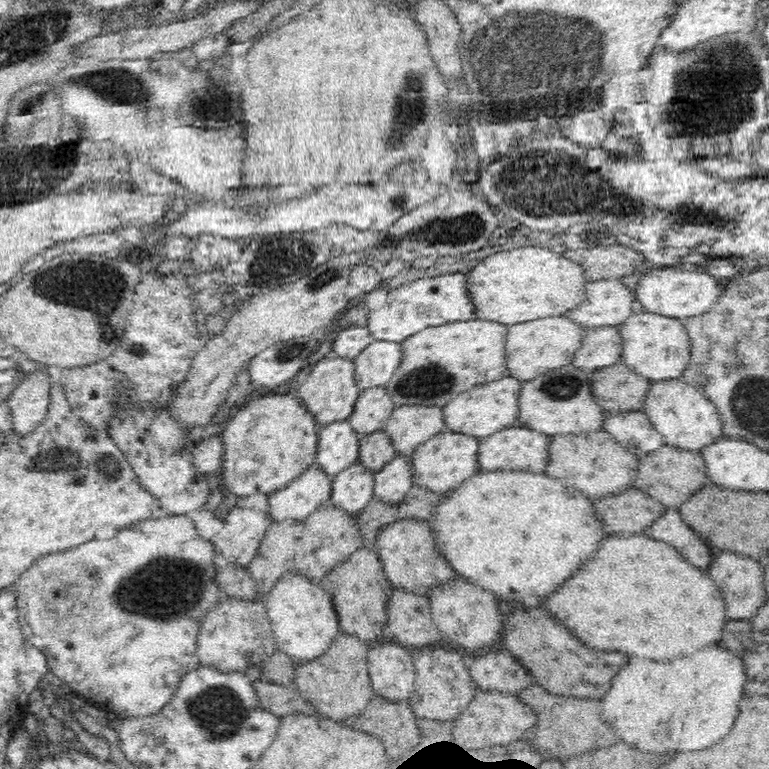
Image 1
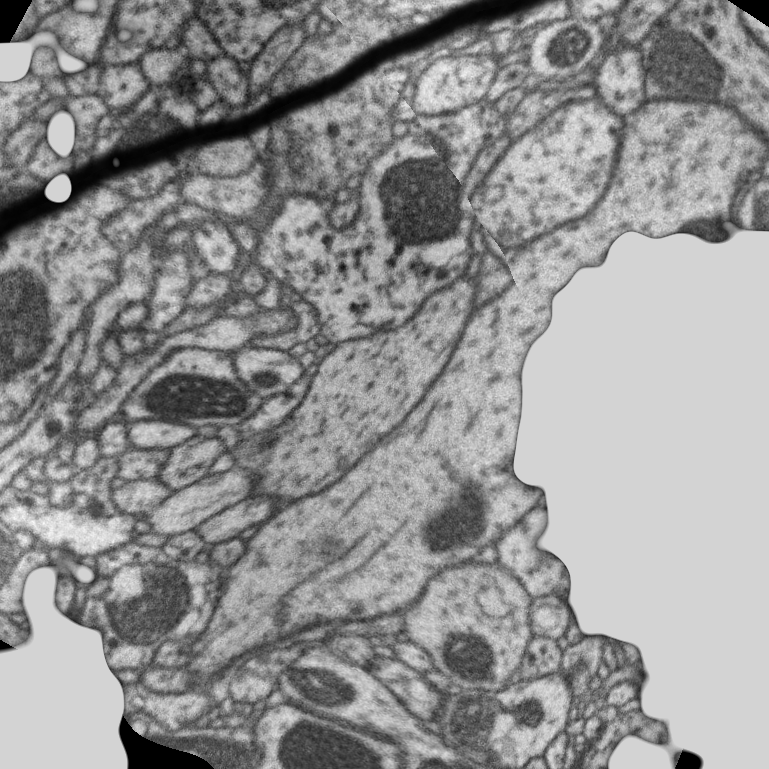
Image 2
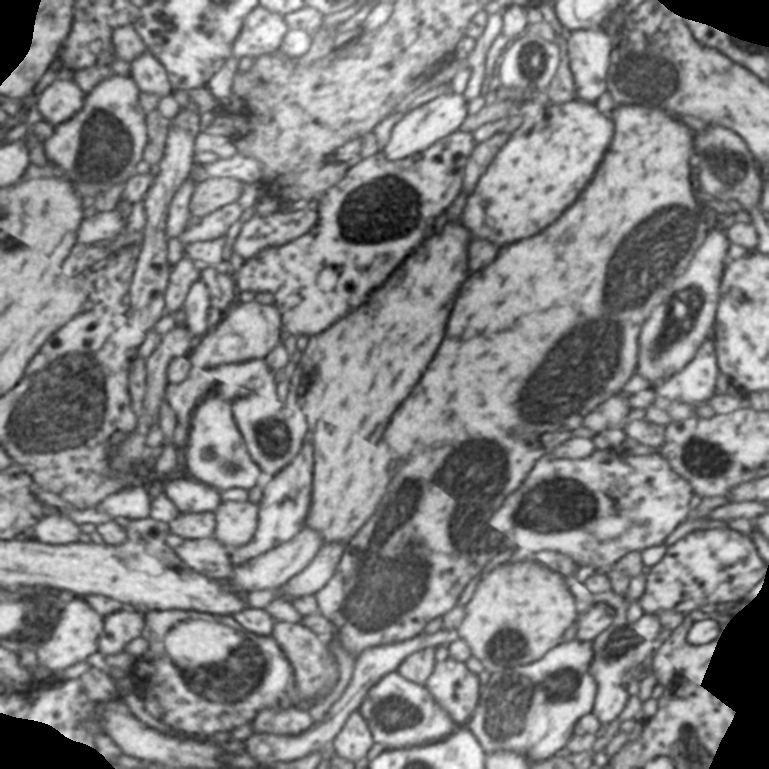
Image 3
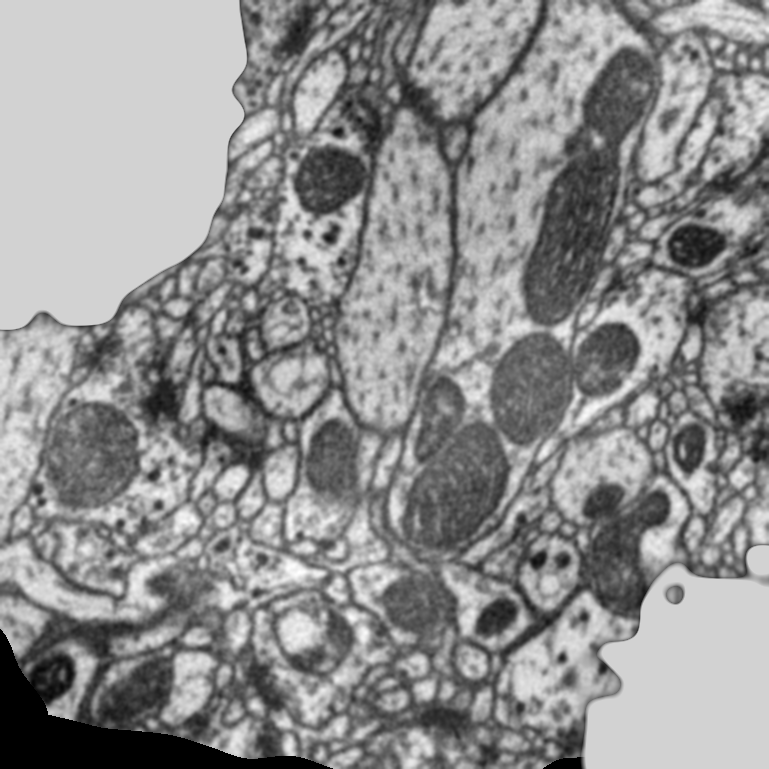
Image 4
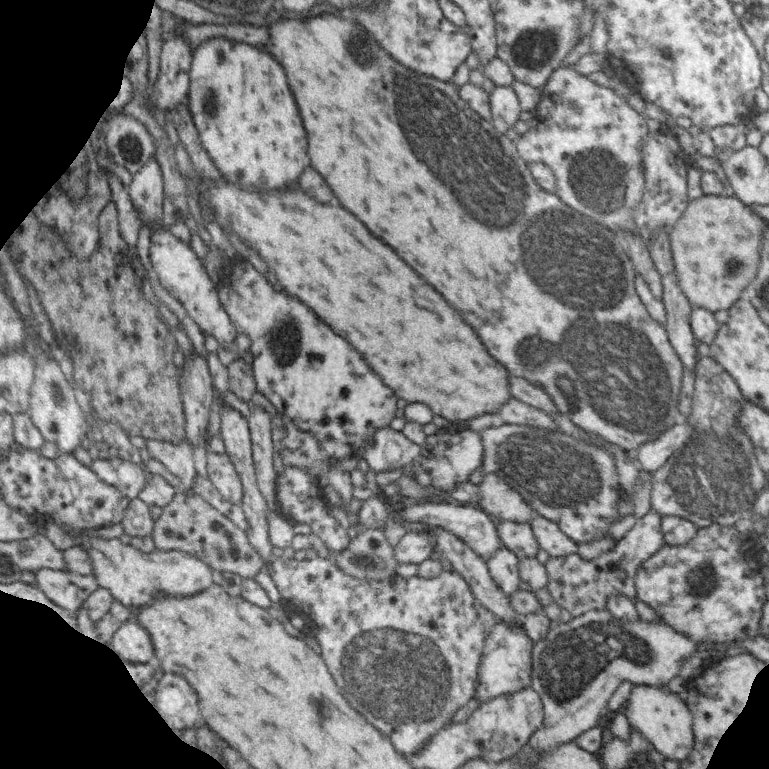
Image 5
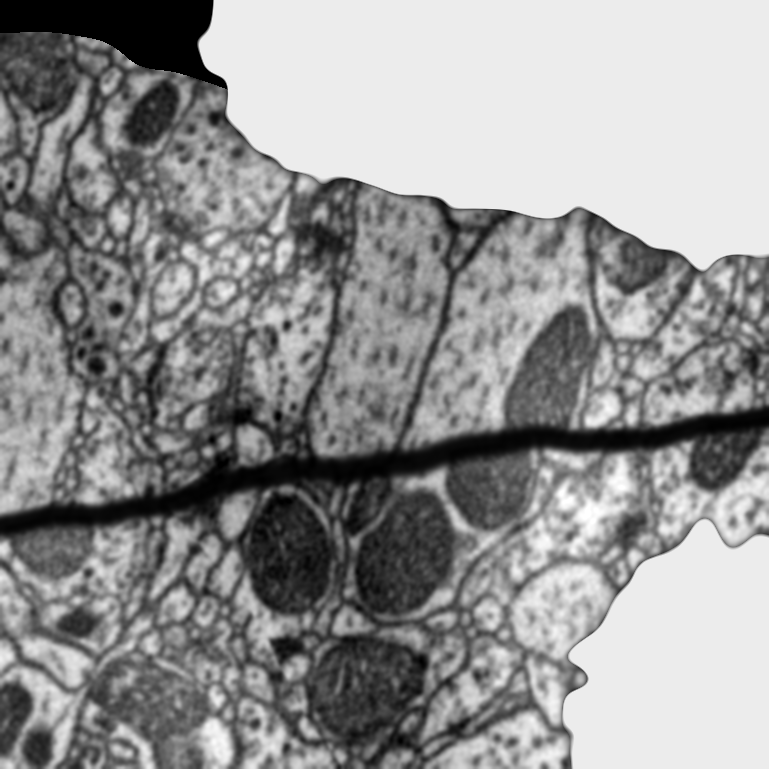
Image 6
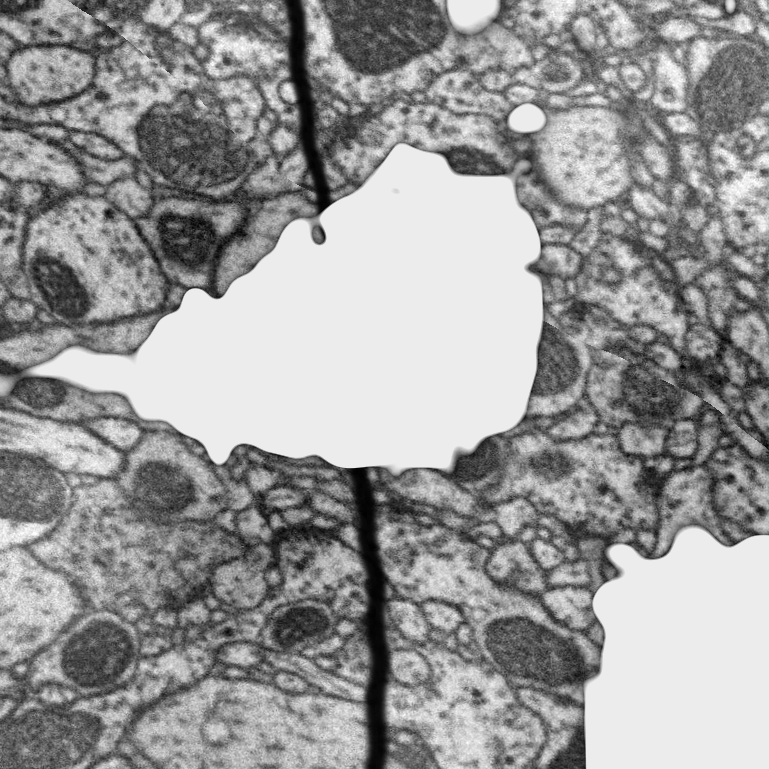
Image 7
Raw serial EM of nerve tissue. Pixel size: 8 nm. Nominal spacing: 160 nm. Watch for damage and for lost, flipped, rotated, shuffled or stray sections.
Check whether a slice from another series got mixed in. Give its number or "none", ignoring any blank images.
1

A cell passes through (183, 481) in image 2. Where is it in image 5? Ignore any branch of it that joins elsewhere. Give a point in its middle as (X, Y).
(501, 499)

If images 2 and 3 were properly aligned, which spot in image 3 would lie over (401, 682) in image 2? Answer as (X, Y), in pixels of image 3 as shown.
(462, 686)

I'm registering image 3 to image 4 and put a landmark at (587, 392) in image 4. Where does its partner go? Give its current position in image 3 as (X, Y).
(513, 523)

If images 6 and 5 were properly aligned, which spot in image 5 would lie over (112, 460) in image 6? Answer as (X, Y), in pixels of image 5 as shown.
(306, 586)

